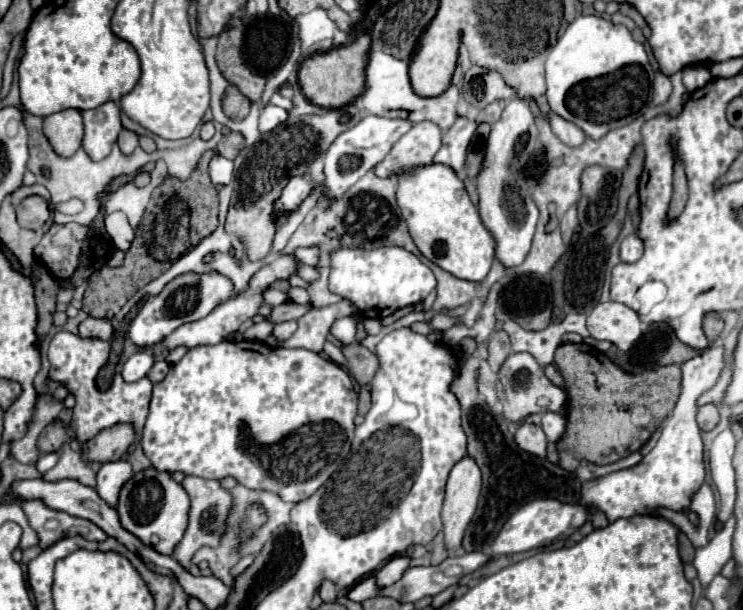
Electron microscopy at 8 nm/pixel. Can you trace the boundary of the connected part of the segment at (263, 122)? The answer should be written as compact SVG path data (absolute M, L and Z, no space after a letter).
M268 104L268 106L262 110L262 114L260 114L260 124L258 124L258 128L260 128L260 132L270 132L270 130L274 130L278 124L286 122L286 118L288 118L288 112L286 112L286 110L282 110L282 108L274 106L274 104Z

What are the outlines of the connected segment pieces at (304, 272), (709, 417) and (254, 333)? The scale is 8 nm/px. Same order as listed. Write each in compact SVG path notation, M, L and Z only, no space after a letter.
M298 264L296 274L298 274L300 278L304 278L306 282L314 282L314 280L320 278L320 272L318 272L314 266L306 266L306 264Z
M706 404L700 406L698 410L698 426L700 430L712 430L720 422L720 412L716 404Z
M264 320L264 322L260 322L260 324L252 324L252 326L246 330L246 338L248 338L248 340L264 342L264 340L270 336L272 328L274 328L274 324L268 322L268 320Z

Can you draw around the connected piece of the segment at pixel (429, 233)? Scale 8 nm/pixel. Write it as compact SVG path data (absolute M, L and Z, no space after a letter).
M430 164L424 168L416 168L416 172L406 172L402 176L398 176L398 204L404 212L404 220L408 224L410 236L414 240L414 244L418 246L418 250L436 266L440 266L442 270L450 272L452 276L460 278L460 280L470 280L470 282L482 282L488 272L490 266L494 262L494 250L496 250L496 240L494 236L488 232L488 228L482 224L478 208L472 204L464 182L456 176L456 172L444 164Z

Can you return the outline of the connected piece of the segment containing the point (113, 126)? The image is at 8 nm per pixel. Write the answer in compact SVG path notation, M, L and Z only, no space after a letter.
M108 102L102 104L100 108L94 108L92 112L82 112L82 118L84 118L82 148L94 162L100 162L110 154L122 130L120 108L114 102Z

